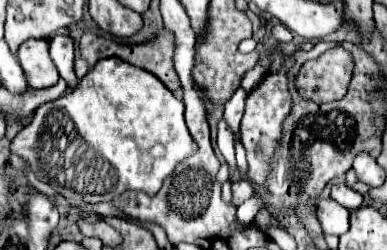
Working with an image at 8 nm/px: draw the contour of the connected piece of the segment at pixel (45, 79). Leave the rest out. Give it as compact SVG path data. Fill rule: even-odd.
M37 38L25 40L17 50L17 58L31 88L37 90L47 88L59 80L57 68L49 58L47 40L37 40Z

